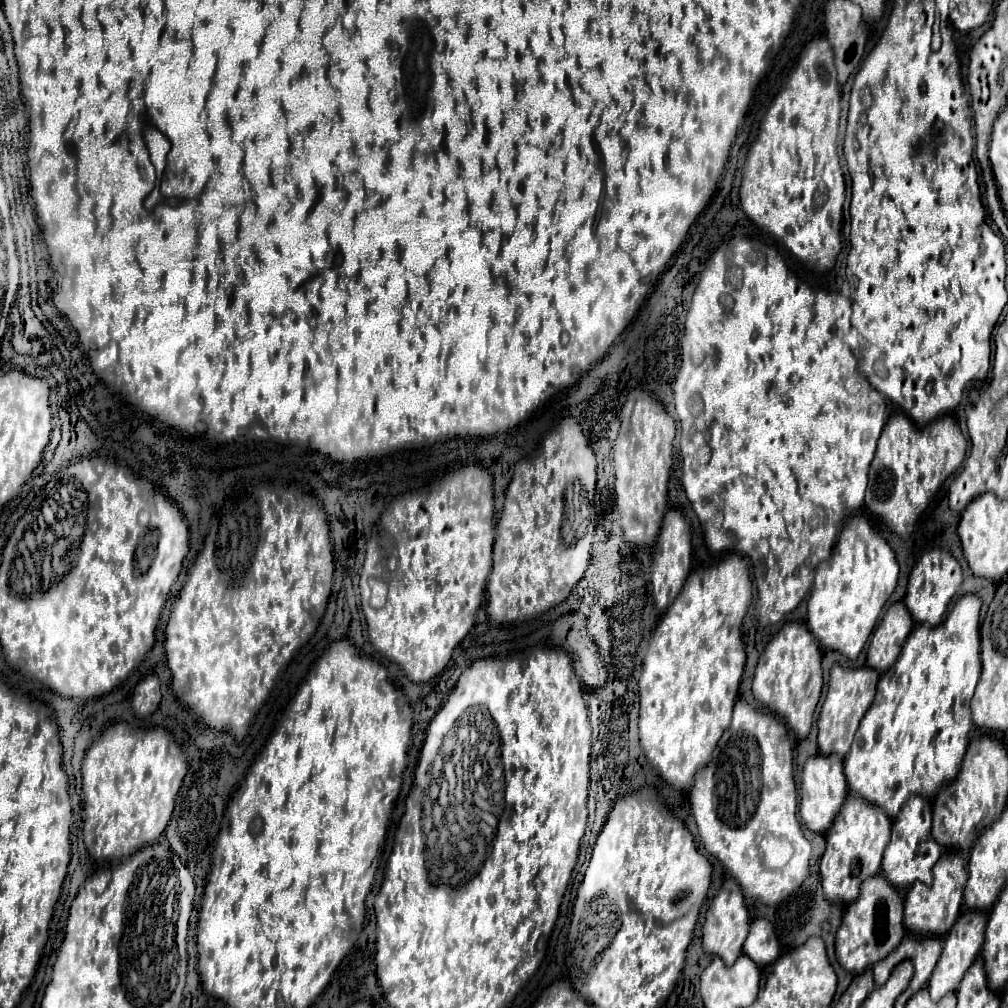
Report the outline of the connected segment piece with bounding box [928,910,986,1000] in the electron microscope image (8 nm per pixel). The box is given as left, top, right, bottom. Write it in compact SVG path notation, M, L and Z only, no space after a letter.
M964 910L958 916L958 920L954 922L954 928L944 936L942 956L938 958L938 964L936 964L930 980L928 980L928 990L930 990L932 1000L940 1000L944 994L948 994L950 990L956 990L960 986L964 972L974 962L974 958L980 954L980 948L984 942L984 928L986 928L986 914L984 912Z

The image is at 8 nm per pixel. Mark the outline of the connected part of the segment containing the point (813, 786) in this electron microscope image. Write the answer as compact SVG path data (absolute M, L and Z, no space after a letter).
M816 754L806 760L800 774L800 818L810 830L824 834L832 826L836 814L840 812L846 794L848 794L848 784L846 784L844 764L840 756Z

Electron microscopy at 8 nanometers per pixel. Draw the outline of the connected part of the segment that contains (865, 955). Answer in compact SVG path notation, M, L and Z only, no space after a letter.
M882 874L870 876L870 880L862 882L862 892L858 894L858 900L846 904L840 928L836 932L836 958L842 968L852 974L860 974L864 972L864 968L884 960L906 934L902 926L902 912L902 894L894 890L892 884L886 884L886 878Z

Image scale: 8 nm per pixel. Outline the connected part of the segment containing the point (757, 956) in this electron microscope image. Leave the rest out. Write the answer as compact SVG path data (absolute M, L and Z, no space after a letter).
M756 918L744 942L744 954L758 966L766 966L780 956L780 944L774 934L774 926L766 918Z

